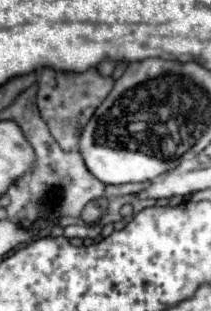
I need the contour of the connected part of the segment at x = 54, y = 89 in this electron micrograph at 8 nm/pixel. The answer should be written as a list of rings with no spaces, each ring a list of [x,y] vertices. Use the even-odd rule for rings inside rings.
[[[43,69],[37,75],[37,85],[39,85],[37,107],[39,107],[43,121],[49,125],[49,131],[57,139],[61,149],[73,151],[73,149],[77,149],[77,143],[79,143],[79,123],[83,127],[93,117],[93,111],[109,95],[109,91],[113,87],[113,79],[101,77],[99,73],[95,73],[95,69],[89,69],[89,71],[81,73],[81,87],[79,87],[77,73],[65,73],[65,79],[63,79],[61,71]],[[95,83],[97,83],[97,87],[95,87]],[[95,95],[97,95],[97,101],[95,101]]]

